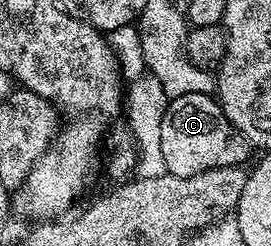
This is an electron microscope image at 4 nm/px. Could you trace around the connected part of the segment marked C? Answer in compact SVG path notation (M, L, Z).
M207 93L169 100L162 119L161 145L167 172L176 177L198 175L214 167L243 166L250 150L248 140L226 119L219 100Z

